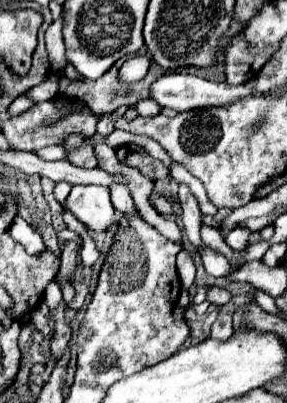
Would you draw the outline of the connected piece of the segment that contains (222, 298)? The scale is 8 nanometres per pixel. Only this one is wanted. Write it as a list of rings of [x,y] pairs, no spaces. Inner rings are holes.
[[[213,285],[209,288],[206,299],[217,305],[225,305],[231,299],[231,293],[227,289]]]

